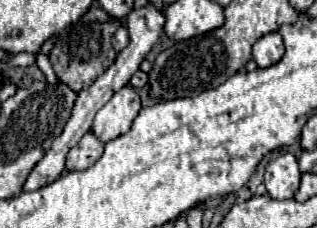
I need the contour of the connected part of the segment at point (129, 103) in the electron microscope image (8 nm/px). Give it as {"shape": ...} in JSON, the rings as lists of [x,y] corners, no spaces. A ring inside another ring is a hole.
{"shape":[[[126,84],[98,110],[94,124],[92,124],[92,132],[102,142],[110,142],[130,130],[140,108],[142,104],[140,104],[138,92]]]}

